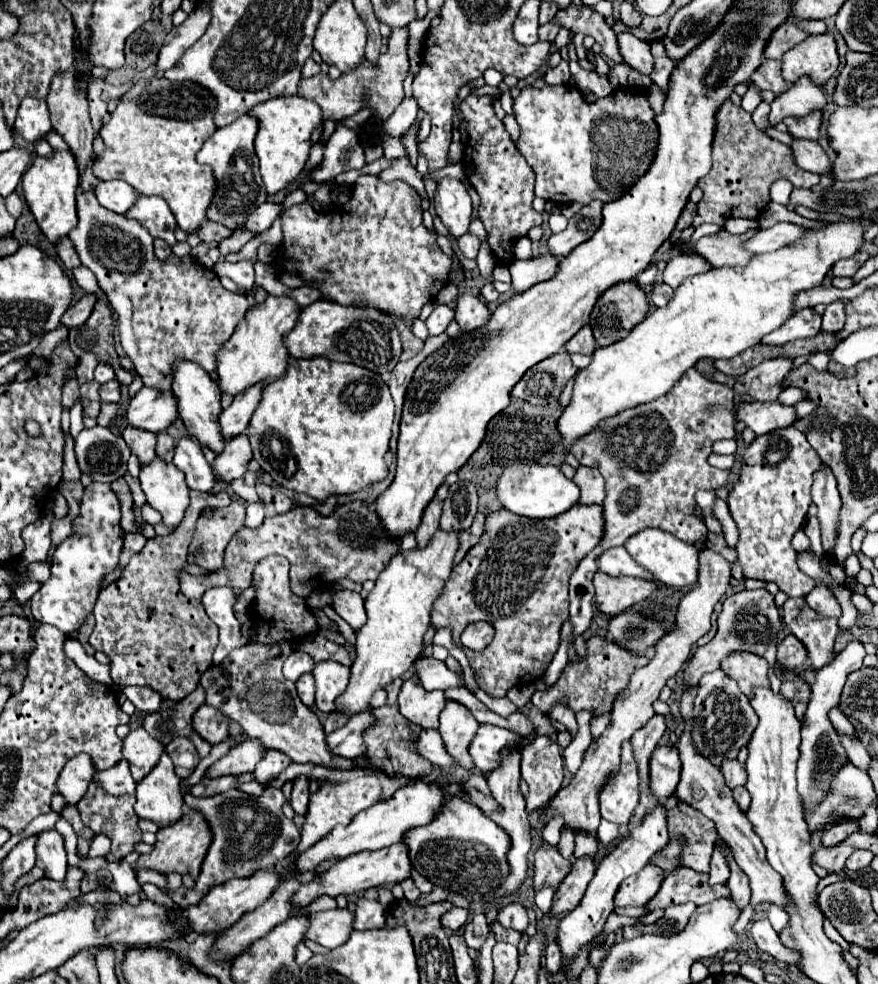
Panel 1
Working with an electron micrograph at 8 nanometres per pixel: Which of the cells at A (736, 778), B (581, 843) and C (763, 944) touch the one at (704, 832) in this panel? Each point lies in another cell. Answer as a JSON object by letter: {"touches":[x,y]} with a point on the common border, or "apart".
{"A":"apart","B":"apart","C":"apart"}

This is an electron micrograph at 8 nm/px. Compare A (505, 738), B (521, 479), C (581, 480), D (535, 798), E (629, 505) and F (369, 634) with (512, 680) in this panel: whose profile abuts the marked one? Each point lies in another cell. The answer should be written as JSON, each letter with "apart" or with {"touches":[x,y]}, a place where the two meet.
{"A":"apart","B":{"touches":[538,518]},"C":{"touches":[588,504]},"D":"apart","E":{"touches":[582,559]},"F":{"touches":[441,593]}}

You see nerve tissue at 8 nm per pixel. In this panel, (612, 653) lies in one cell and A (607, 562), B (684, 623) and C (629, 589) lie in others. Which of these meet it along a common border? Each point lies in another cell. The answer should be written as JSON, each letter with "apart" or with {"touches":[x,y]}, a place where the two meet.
{"A":"apart","B":{"touches":[627,682]},"C":"apart"}

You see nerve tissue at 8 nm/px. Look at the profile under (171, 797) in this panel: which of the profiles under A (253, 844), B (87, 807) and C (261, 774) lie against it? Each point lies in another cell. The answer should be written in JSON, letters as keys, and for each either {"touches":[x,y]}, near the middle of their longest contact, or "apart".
{"A":{"touches":[183,800]},"B":{"touches":[134,808]},"C":"apart"}

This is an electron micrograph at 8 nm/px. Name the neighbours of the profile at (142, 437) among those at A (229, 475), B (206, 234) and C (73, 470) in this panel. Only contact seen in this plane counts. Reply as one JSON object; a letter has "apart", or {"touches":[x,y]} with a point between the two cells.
{"A":"apart","B":"apart","C":"apart"}

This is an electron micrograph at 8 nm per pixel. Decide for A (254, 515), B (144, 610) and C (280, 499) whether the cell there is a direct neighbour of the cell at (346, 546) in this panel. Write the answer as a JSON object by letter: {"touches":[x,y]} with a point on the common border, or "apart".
{"A":{"touches":[258,526]},"B":{"touches":[182,591]},"C":{"touches":[284,512]}}

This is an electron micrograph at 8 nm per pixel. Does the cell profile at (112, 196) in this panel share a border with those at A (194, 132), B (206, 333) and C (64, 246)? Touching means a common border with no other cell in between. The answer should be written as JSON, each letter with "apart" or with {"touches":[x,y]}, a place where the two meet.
{"A":{"touches":[123,181]},"B":{"touches":[105,207]},"C":"apart"}

